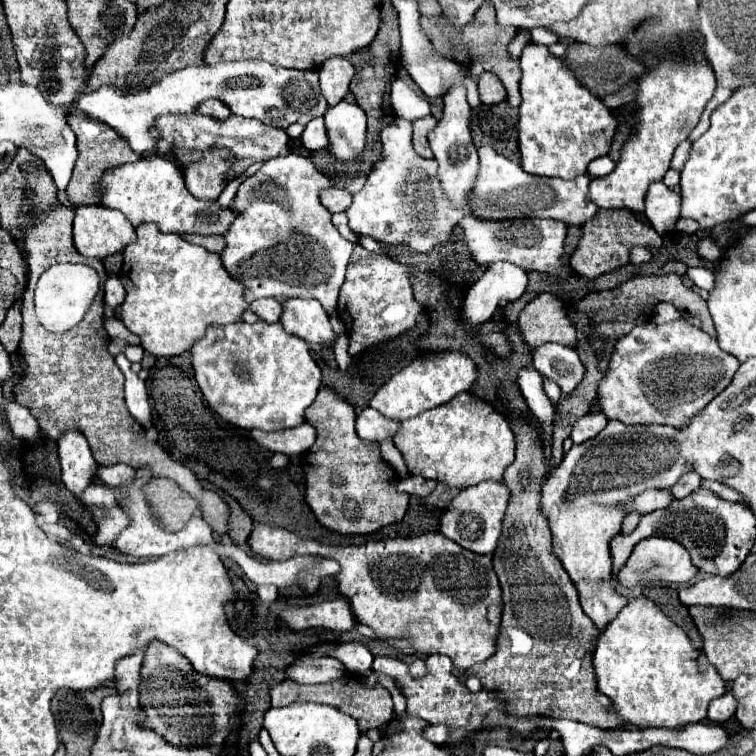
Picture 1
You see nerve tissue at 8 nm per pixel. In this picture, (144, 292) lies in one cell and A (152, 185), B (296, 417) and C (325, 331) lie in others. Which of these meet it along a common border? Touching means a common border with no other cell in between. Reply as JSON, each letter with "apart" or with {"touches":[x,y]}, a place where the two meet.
{"A":{"touches":[159,229]},"B":{"touches":[213,325]},"C":{"touches":[282,309]}}

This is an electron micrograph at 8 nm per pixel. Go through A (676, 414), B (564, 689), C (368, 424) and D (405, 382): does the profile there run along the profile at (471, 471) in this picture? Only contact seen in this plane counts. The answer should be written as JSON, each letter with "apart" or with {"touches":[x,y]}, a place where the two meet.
{"A":"apart","B":{"touches":[515,443]},"C":{"touches":[397,431]},"D":{"touches":[436,406]}}

